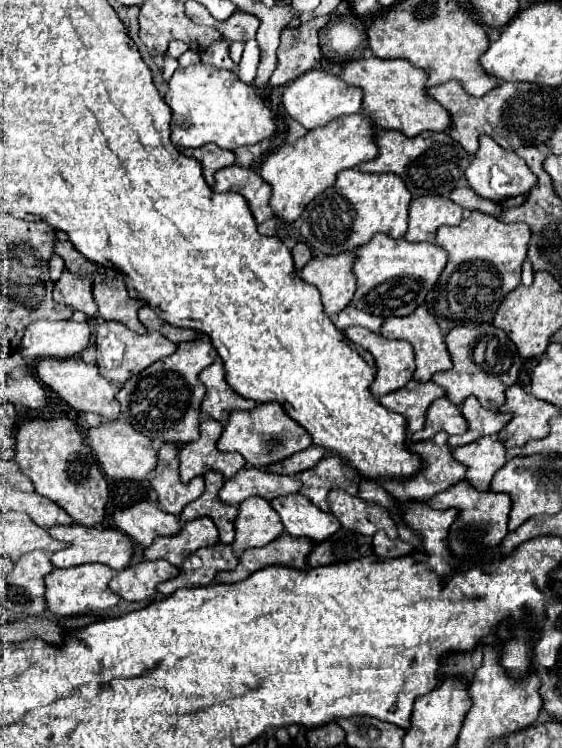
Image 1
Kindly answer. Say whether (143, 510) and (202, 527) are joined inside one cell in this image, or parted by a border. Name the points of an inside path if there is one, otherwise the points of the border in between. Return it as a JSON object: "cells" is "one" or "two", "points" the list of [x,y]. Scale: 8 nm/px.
{"cells":"two","points":[[144,549],[148,548],[153,543],[153,540],[155,540],[155,538],[175,536],[175,534],[181,532],[182,523]]}

